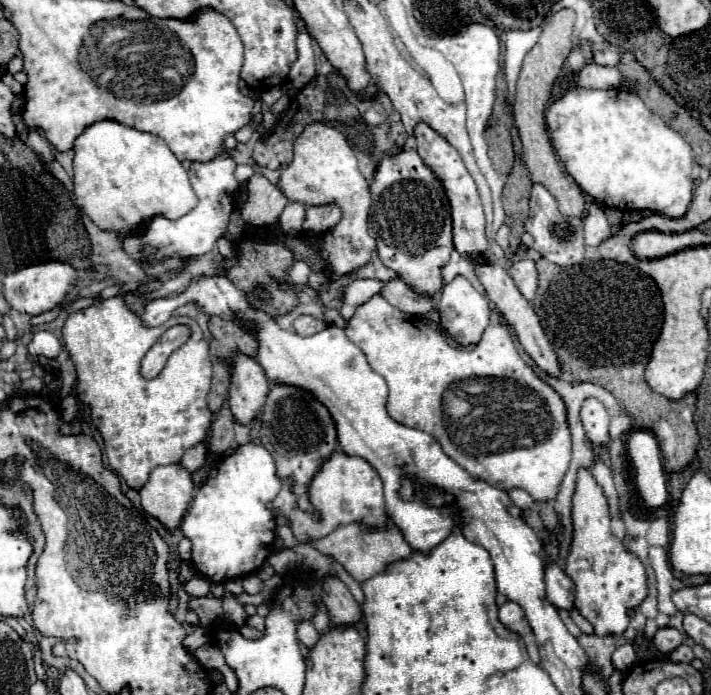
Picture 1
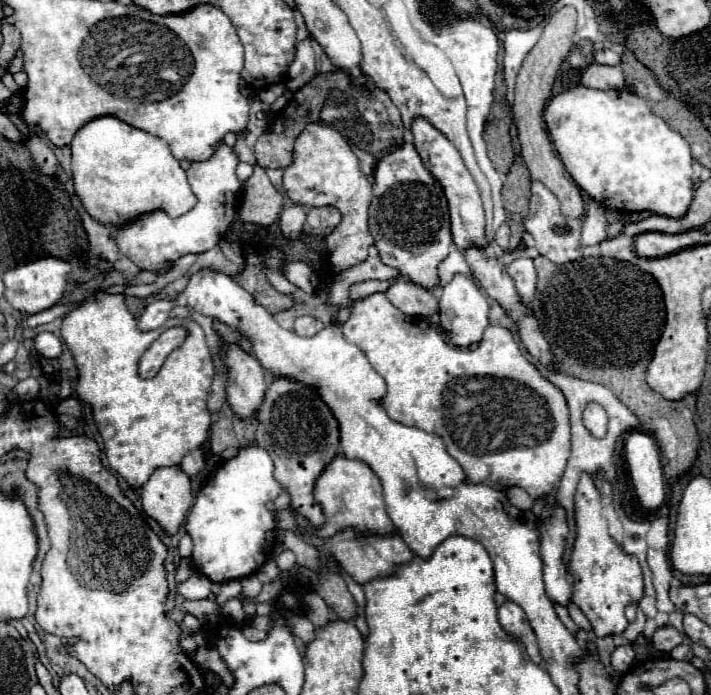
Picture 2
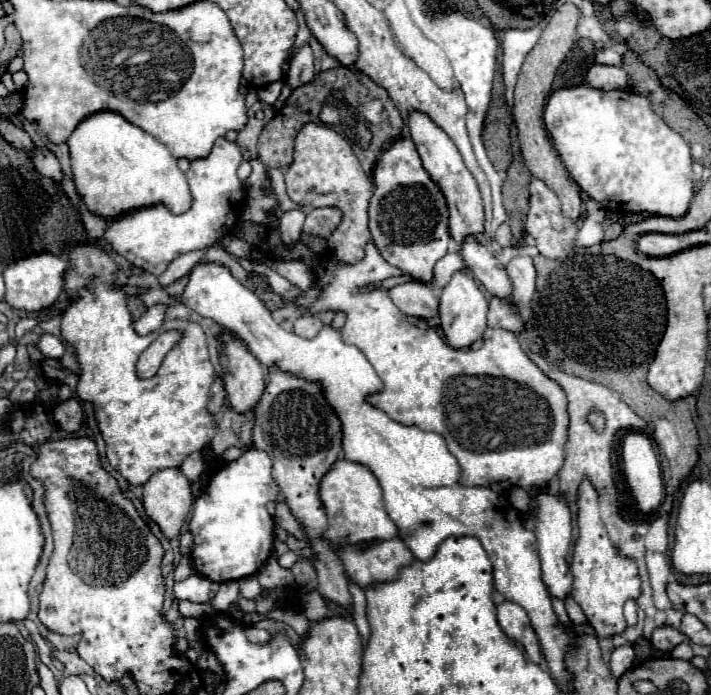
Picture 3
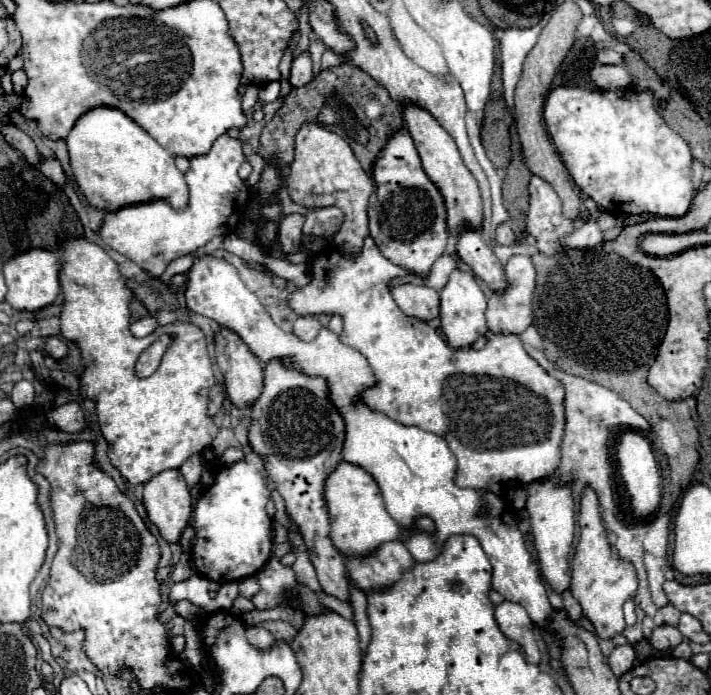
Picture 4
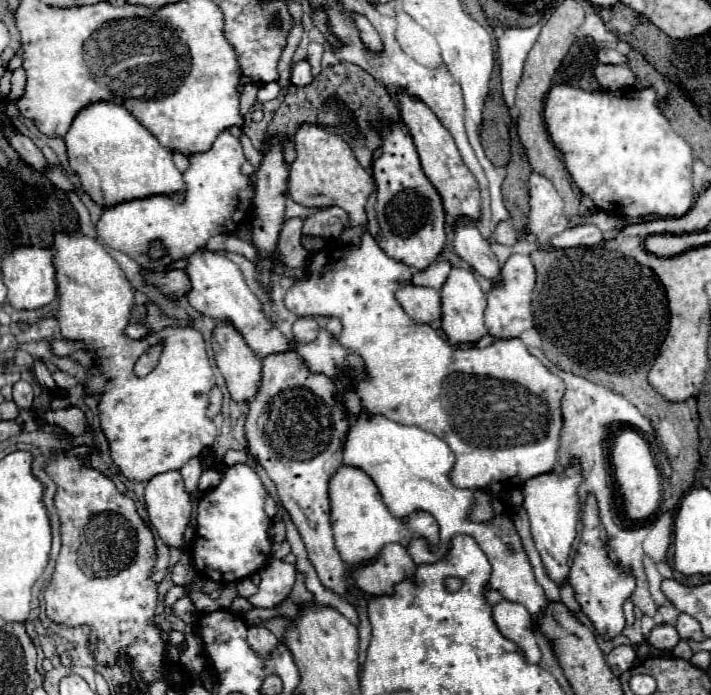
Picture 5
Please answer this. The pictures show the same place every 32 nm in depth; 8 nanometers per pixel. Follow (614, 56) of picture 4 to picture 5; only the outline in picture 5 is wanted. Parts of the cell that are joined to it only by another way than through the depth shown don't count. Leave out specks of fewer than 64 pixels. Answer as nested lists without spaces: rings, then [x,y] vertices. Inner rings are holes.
[[[604,48],[598,52],[598,62],[602,62],[602,64],[624,64],[626,56],[616,52],[614,48]]]

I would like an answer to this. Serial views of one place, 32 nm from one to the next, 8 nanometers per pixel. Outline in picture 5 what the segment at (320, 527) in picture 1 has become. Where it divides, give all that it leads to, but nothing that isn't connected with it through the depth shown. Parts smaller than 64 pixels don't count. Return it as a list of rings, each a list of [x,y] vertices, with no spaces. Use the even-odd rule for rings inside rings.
[[[340,466],[328,482],[328,498],[336,550],[342,554],[342,560],[350,568],[374,560],[380,554],[380,550],[390,542],[406,546],[412,538],[424,536],[426,540],[430,540],[432,548],[436,548],[438,544],[438,524],[428,512],[416,512],[408,518],[408,522],[396,520],[382,502],[382,496],[374,480],[360,468]]]

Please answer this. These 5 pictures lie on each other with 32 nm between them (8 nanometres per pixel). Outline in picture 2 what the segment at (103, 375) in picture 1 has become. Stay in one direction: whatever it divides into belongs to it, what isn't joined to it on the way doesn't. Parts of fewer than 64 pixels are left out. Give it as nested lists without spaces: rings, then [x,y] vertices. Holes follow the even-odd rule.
[[[98,292],[90,296],[84,306],[66,314],[62,338],[78,368],[76,394],[92,406],[94,422],[104,438],[108,464],[132,488],[144,486],[156,468],[180,464],[186,452],[208,440],[212,414],[206,408],[206,400],[214,364],[204,332],[194,320],[170,318],[164,326],[142,332],[136,316],[126,308],[122,294]],[[172,326],[188,328],[186,342],[166,358],[154,378],[142,380],[138,374],[142,354]]]

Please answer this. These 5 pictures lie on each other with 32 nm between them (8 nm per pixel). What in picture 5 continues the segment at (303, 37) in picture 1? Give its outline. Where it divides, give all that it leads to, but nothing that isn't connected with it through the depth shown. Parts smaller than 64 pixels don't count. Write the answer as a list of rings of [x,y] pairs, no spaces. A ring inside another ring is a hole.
[[[304,58],[304,60],[298,60],[294,66],[292,66],[292,78],[290,82],[294,86],[308,86],[312,82],[312,72],[310,72],[310,62]]]

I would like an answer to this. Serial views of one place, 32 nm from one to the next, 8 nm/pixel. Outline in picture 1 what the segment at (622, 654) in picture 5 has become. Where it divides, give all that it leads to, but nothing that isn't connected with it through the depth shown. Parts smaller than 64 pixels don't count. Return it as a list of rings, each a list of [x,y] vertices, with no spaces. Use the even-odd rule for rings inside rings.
[[[632,644],[618,646],[616,652],[612,654],[612,664],[614,664],[614,668],[620,668],[620,670],[630,670],[634,660],[636,660],[636,654],[634,654]]]

